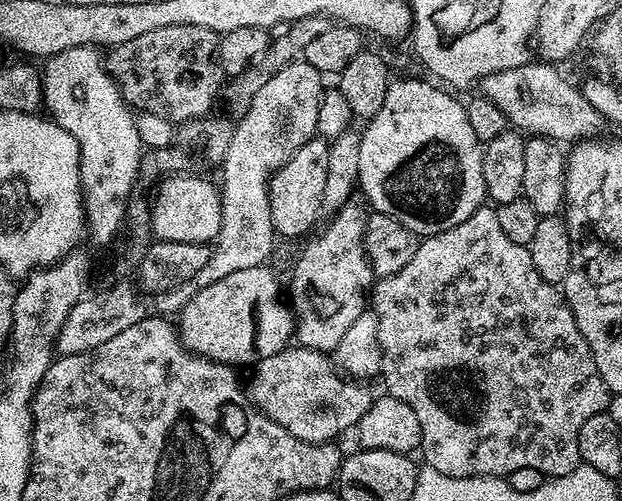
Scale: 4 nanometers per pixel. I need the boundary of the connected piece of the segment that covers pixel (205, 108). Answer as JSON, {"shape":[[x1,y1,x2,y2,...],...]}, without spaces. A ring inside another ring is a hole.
{"shape":[[192,24,156,28,145,36,136,36,136,40,128,40,128,44,113,47,109,54,105,59,106,68,127,103,135,111,167,118,173,124,207,117,211,113,210,105,213,104,218,89,220,89,219,94,223,89,224,75,216,57,216,35,208,28,196,28]]}

